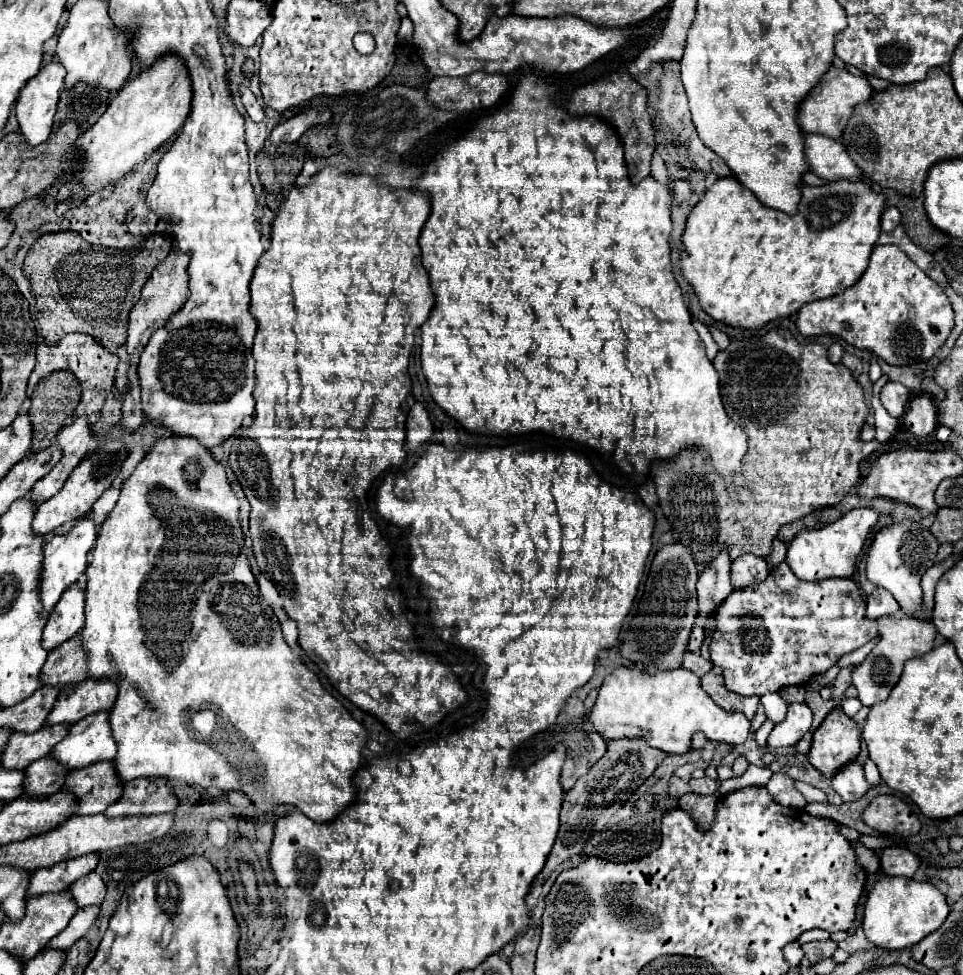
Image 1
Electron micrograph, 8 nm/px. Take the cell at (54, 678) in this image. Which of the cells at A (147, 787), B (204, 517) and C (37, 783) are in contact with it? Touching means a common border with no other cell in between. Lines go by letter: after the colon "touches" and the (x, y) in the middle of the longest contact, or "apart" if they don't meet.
A: apart
B: touches (84, 655)
C: apart

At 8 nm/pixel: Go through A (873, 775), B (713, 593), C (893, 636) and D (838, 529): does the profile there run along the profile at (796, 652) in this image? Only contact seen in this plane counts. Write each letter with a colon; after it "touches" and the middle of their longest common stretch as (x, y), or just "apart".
A: apart
B: touches (714, 610)
C: touches (876, 629)
D: touches (814, 580)

